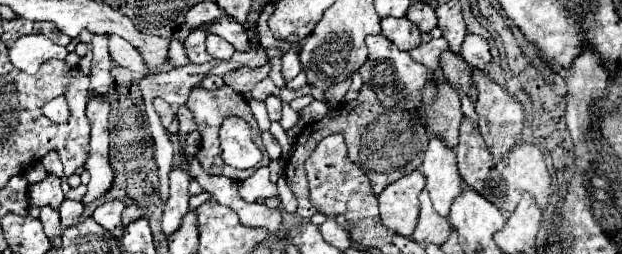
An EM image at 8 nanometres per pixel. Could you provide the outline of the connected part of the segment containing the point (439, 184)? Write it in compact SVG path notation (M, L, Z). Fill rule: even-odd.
M434 136L434 140L430 140L426 148L422 174L426 178L426 190L430 194L434 210L440 216L448 218L450 204L462 192L464 182L458 174L454 150L446 148L446 144L438 136Z

